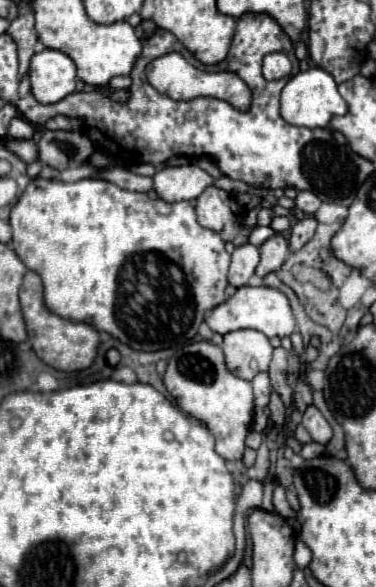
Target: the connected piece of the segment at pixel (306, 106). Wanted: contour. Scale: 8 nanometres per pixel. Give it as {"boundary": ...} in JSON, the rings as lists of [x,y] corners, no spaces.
{"boundary":[[[310,67],[308,71],[300,71],[294,75],[286,87],[282,89],[280,95],[280,113],[290,125],[300,125],[300,127],[328,127],[330,119],[336,115],[344,115],[348,111],[348,105],[338,93],[338,85],[332,79],[330,73],[326,73],[320,67]]]}

